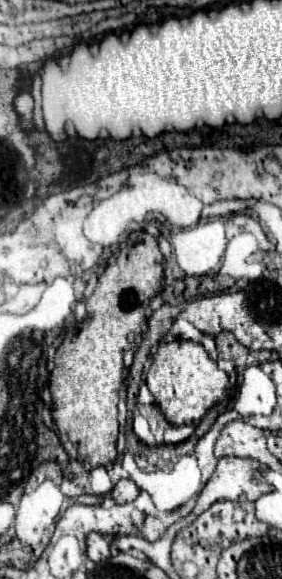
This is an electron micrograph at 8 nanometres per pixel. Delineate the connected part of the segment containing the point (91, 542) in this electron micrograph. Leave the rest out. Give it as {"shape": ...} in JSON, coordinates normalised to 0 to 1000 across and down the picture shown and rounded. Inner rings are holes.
{"shape":[[[344,919],[316,922],[316,929],[309,929],[309,960],[330,971],[379,967],[387,964],[387,936]]]}

